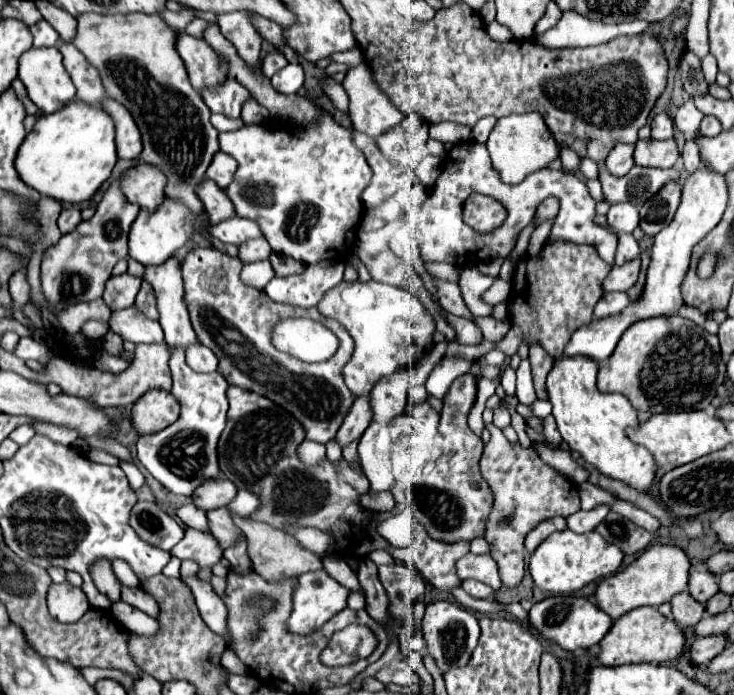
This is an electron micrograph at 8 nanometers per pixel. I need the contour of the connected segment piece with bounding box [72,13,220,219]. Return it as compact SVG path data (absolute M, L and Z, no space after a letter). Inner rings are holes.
M84 13L78 17L78 33L74 37L74 47L78 47L86 59L100 71L102 83L106 87L108 97L122 103L132 117L136 119L136 125L142 135L144 149L140 153L144 163L150 163L158 167L166 177L166 197L172 201L184 203L192 215L202 217L204 205L196 195L196 185L200 185L206 179L206 169L214 157L218 147L218 131L210 123L210 109L202 101L200 93L190 87L188 73L184 67L184 61L180 59L176 51L176 35L178 31L172 31L172 27L166 27L164 19L160 19L158 13L154 15L96 15L96 13Z

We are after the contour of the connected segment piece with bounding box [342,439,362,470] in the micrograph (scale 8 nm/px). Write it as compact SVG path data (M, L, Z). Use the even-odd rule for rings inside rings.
M359 439L354 440L349 445L342 448L343 457L354 467L354 469L362 470L362 466L360 465L358 452L357 452L357 445L359 443Z

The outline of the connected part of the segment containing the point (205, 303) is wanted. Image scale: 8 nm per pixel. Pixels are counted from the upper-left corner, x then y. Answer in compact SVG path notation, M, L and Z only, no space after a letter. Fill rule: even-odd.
M202 247L188 253L182 263L182 277L186 289L186 303L190 311L190 321L196 331L200 343L210 347L218 357L218 373L228 379L228 385L238 385L242 389L254 391L258 395L268 397L278 403L286 411L290 411L306 429L306 439L326 443L336 437L336 431L354 403L354 395L348 391L342 379L342 367L350 359L352 339L348 331L336 323L320 315L314 307L300 309L282 303L274 303L260 289L248 287L240 281L242 261L230 257L214 247ZM280 317L308 317L322 323L330 329L338 339L340 347L324 363L304 363L288 353L278 351L272 345L272 329L280 321Z

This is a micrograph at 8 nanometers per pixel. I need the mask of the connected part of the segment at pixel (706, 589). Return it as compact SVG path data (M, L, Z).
M704 569L692 571L688 579L688 591L698 603L706 603L712 595L718 593L718 577Z

